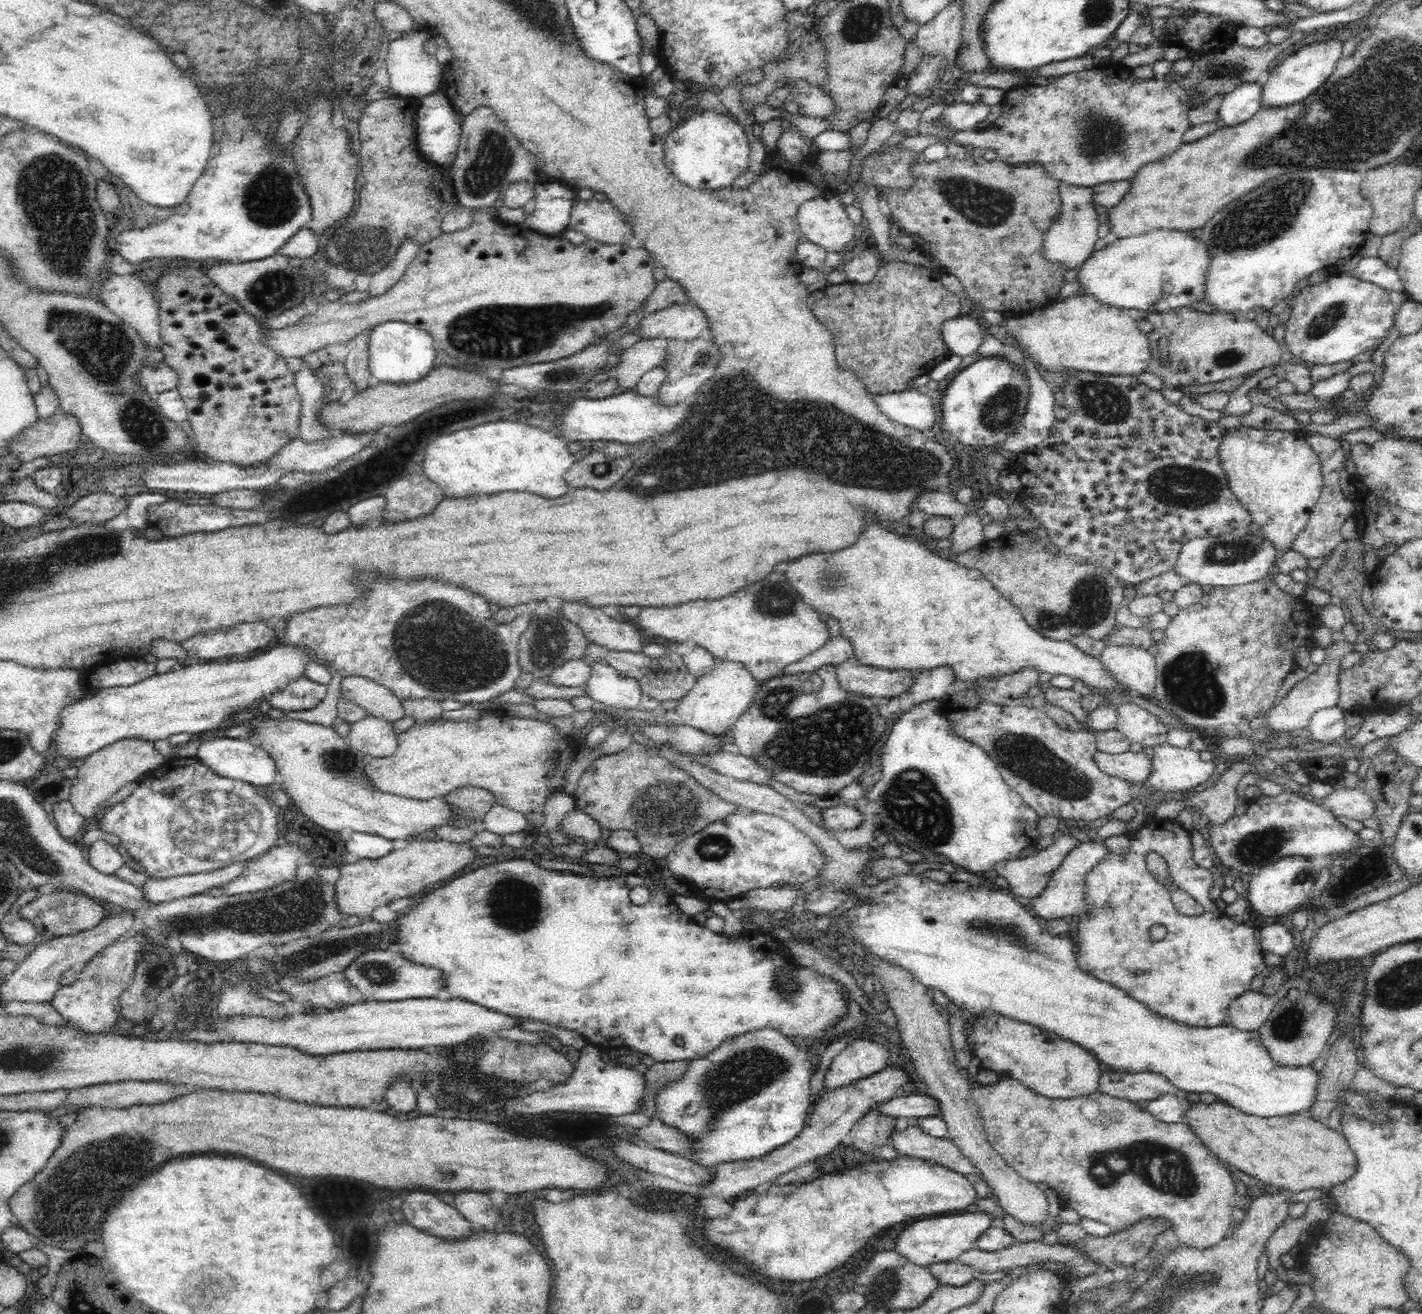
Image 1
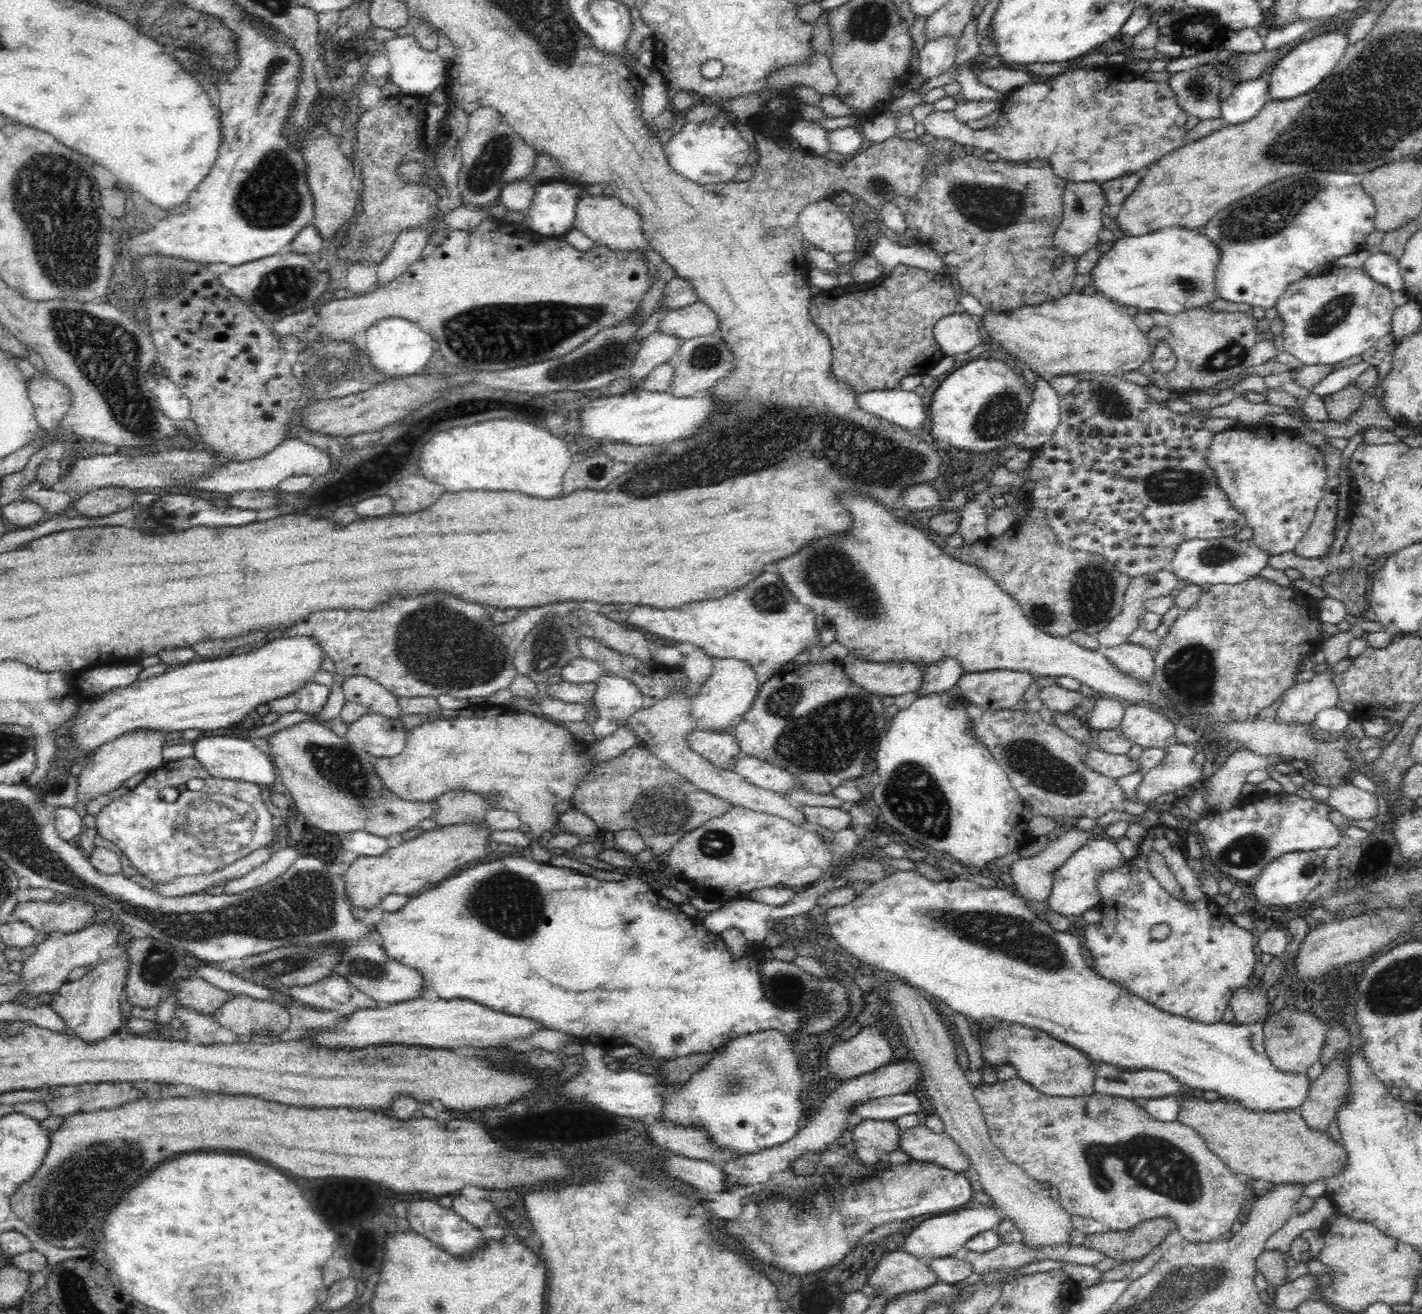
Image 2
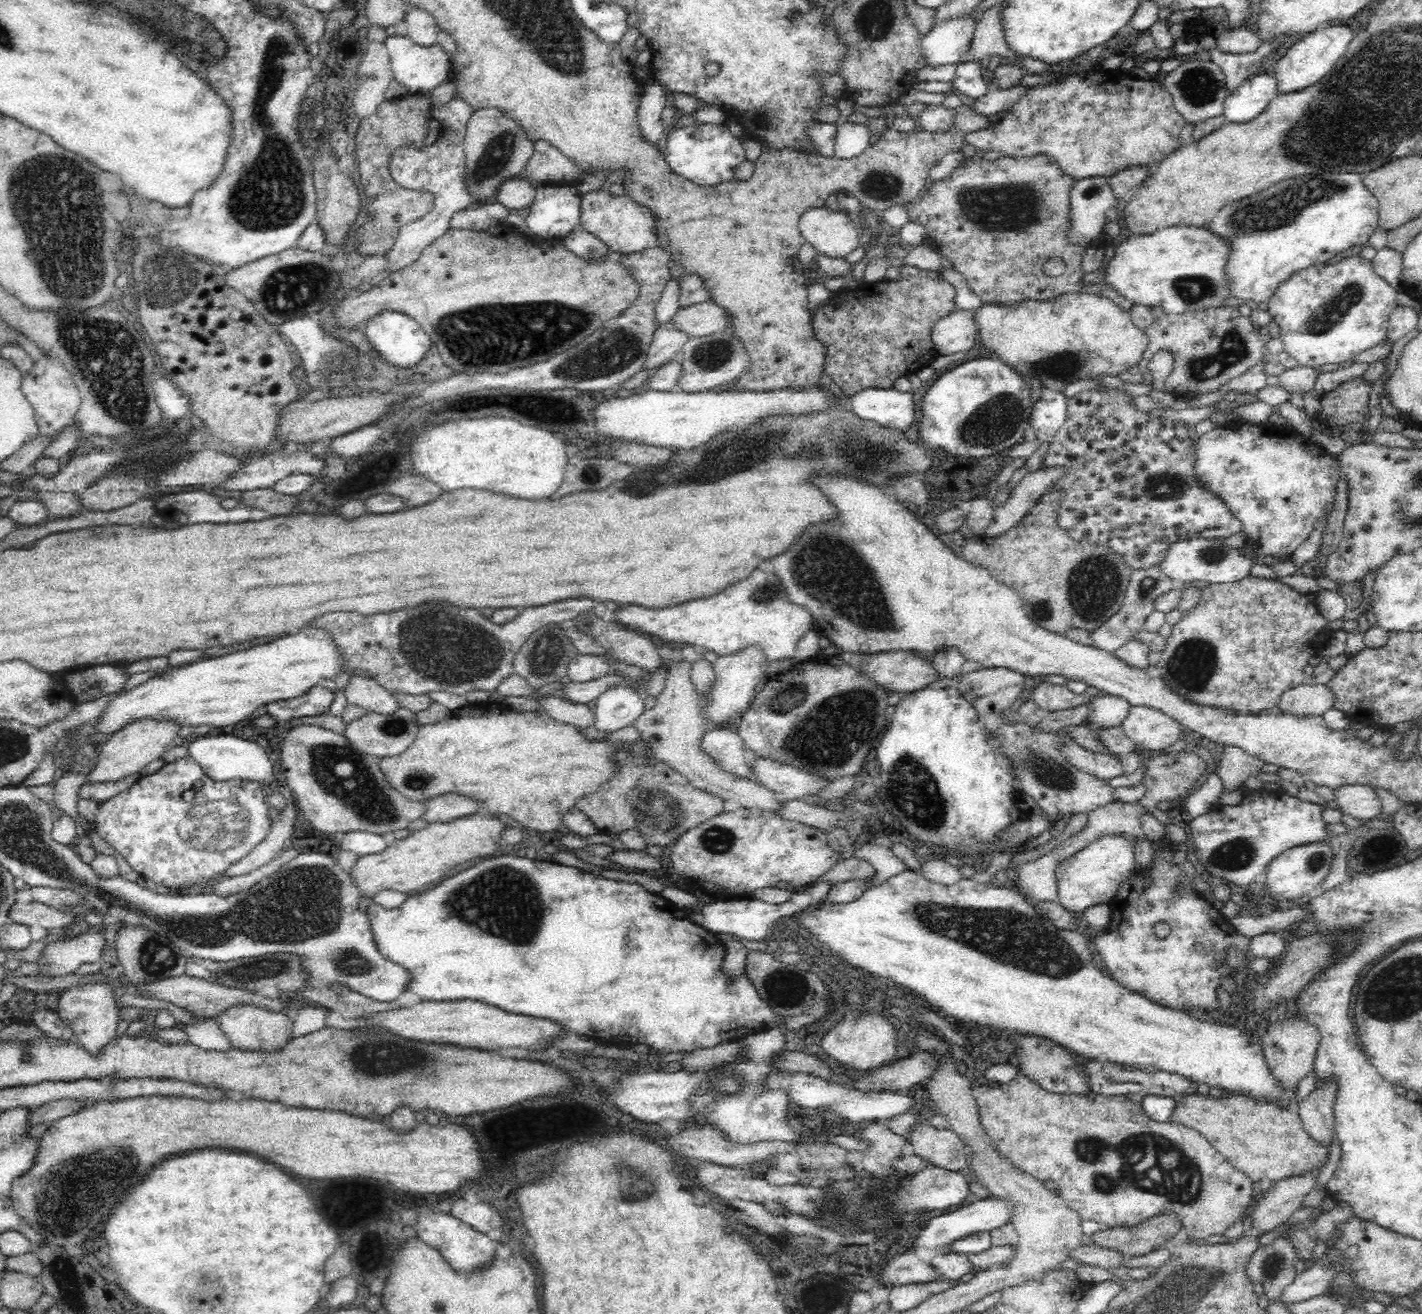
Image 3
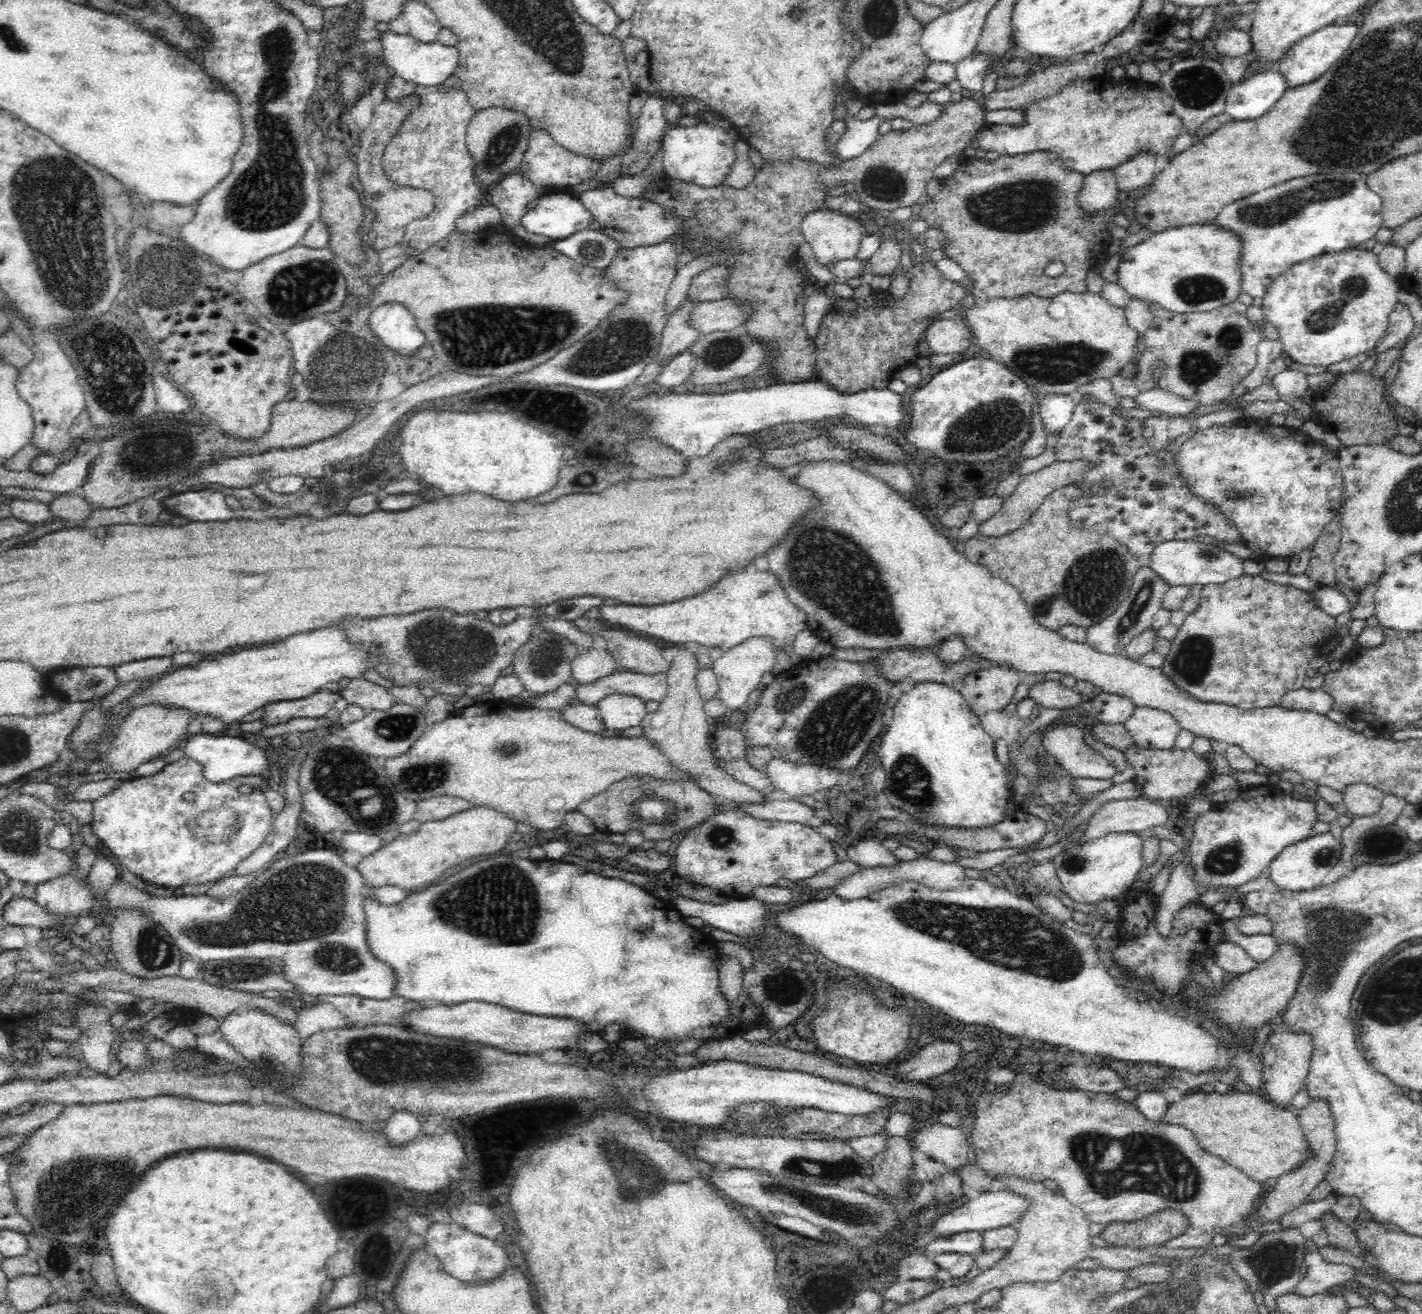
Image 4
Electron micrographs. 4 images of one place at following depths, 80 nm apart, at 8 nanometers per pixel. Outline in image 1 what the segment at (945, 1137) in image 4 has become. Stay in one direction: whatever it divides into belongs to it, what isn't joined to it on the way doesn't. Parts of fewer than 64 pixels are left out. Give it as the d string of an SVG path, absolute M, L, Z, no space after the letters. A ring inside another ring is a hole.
M908 1126L904 1130L890 1132L890 1144L894 1146L899 1157L912 1157L914 1160L930 1162L951 1172L958 1173L963 1178L976 1175L982 1179L982 1172L975 1168L961 1150L952 1142L932 1138L922 1131L920 1126Z

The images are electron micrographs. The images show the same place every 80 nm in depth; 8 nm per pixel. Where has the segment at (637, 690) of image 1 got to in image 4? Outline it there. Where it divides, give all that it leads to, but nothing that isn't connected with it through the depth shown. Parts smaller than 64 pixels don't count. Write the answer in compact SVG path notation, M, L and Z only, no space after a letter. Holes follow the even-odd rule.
M610 694L600 699L595 706L601 716L603 728L608 730L638 727L647 713L644 699L633 694Z

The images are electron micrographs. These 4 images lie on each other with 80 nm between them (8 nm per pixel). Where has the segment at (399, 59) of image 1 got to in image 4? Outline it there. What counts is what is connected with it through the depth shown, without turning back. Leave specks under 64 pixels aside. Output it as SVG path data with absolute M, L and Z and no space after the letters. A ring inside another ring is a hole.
M392 31L381 32L380 40L384 47L385 66L404 78L408 84L416 87L434 87L442 85L457 67L458 53L455 47L448 48L437 40L422 44L409 34L400 35Z

